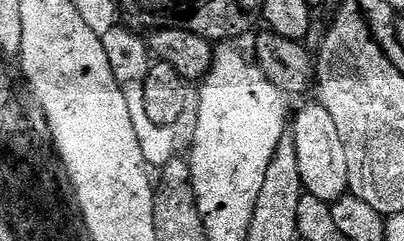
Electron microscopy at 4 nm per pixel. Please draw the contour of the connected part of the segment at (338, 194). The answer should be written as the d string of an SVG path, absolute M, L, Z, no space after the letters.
M319 102L306 105L297 116L295 113L290 134L298 150L298 170L302 173L305 193L322 198L322 202L331 205L341 200L348 192L350 170L346 167L346 150L342 147L342 138L330 110L326 110Z

